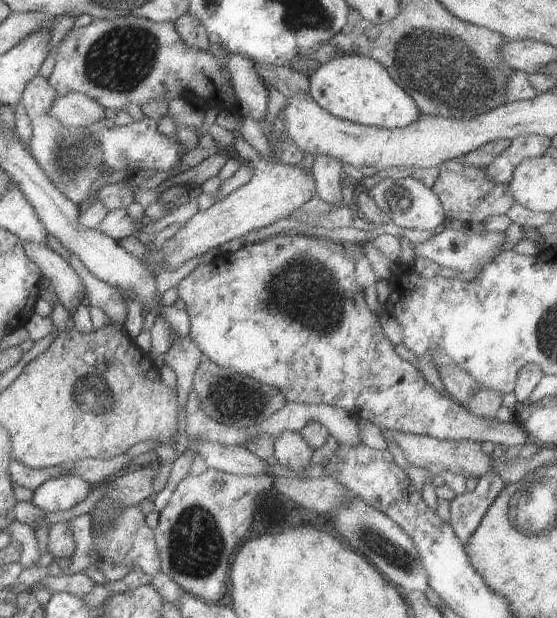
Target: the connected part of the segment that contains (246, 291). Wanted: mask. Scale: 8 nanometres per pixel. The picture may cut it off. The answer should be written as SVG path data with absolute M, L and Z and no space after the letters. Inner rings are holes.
M299 229L285 233L283 236L270 236L261 242L254 244L241 243L240 249L236 252L214 254L210 259L202 260L190 273L187 273L179 282L177 295L184 302L185 309L189 317L190 338L201 351L208 356L210 361L223 368L231 369L240 375L251 377L256 381L278 388L285 397L286 402L304 402L307 404L321 404L343 409L346 413L364 422L370 422L379 428L386 428L403 434L416 434L419 436L432 436L441 440L472 440L475 442L490 441L492 444L510 446L521 446L528 442L528 437L521 427L520 421L515 417L509 422L500 422L496 418L477 416L466 407L462 407L454 401L446 391L438 391L430 385L420 372L408 361L398 357L394 352L393 344L384 337L379 319L376 314L372 314L364 303L363 289L354 282L355 261L345 254L342 245L334 244L329 238L302 235Z

